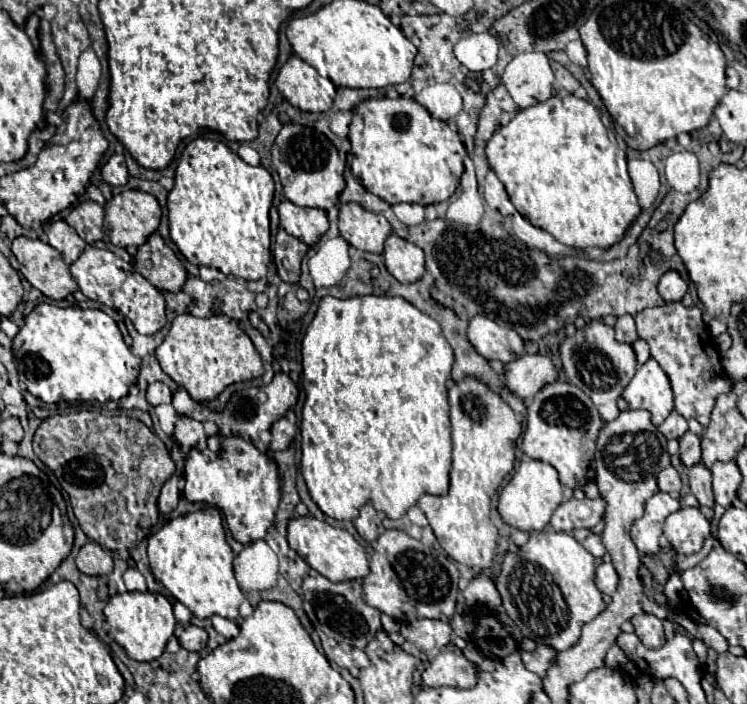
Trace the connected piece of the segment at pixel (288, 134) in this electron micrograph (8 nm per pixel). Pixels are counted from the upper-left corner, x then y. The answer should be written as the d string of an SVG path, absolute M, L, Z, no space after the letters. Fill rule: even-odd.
M286 123L272 147L272 167L280 175L284 195L298 207L318 207L324 211L334 207L346 187L342 177L345 166L345 161L340 158L330 139L324 133L304 125Z

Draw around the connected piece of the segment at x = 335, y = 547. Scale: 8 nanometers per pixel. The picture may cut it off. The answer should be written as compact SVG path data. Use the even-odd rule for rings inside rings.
M312 515L290 519L288 543L312 569L316 569L330 581L346 581L368 575L368 559L364 547L346 529L332 527L326 521L318 521Z

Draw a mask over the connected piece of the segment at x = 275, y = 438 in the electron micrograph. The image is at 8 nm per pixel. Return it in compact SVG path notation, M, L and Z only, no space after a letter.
M288 411L282 419L278 419L270 433L272 433L272 441L270 441L270 449L272 451L284 451L290 447L294 435L298 431L298 425L296 425L296 415L294 411Z

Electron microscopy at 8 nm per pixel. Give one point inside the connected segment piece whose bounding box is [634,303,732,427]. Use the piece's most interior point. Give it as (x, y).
(678, 338)

